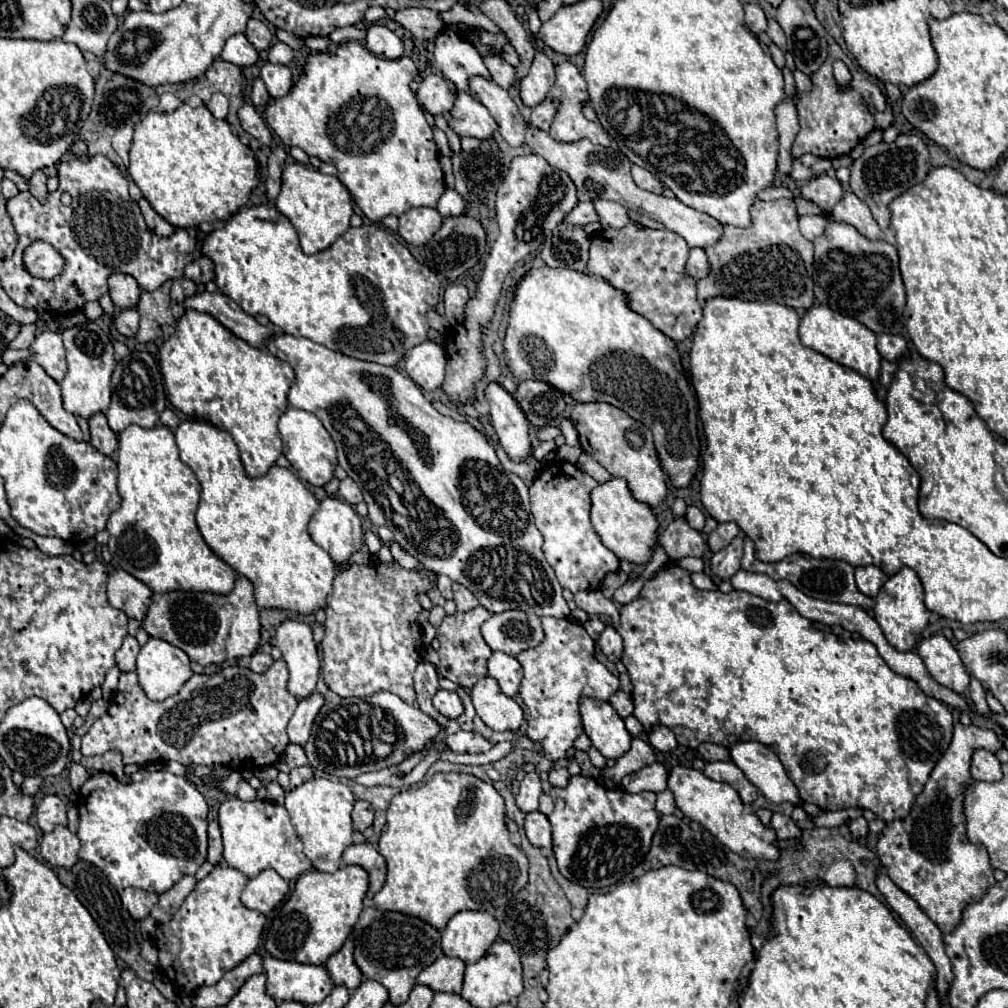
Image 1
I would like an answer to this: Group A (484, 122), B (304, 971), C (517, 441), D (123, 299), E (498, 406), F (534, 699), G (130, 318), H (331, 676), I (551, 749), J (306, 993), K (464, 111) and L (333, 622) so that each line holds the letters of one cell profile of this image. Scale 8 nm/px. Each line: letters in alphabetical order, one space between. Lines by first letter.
A K
B J
C E
D
F I
G
H L

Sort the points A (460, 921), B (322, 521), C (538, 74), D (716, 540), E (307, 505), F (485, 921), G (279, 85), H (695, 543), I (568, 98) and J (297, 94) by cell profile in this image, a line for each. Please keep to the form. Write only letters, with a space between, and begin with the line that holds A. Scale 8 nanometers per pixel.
A F
B
C
D
E
G
H
I
J

